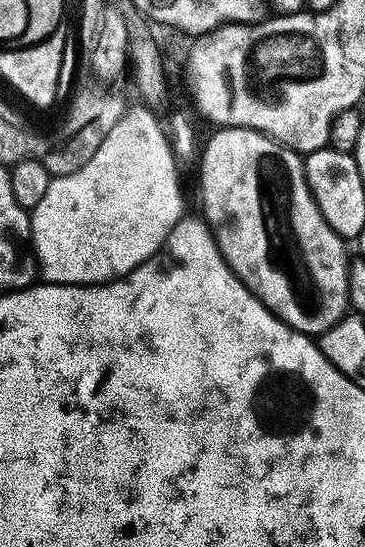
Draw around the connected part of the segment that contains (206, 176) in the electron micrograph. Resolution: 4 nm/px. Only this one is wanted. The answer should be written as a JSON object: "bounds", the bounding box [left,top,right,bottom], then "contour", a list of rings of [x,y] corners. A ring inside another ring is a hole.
{"bounds":[200,127,349,335],"contour":[[[220,127],[216,133],[204,145],[204,154],[200,157],[200,199],[204,203],[203,220],[208,222],[208,228],[212,231],[212,238],[216,241],[216,246],[221,255],[226,259],[226,263],[232,269],[233,275],[255,295],[280,320],[285,321],[291,329],[296,329],[300,333],[309,335],[319,335],[324,333],[334,323],[341,321],[349,312],[348,304],[348,263],[349,254],[344,254],[345,238],[342,238],[322,219],[322,211],[318,211],[318,203],[313,199],[312,192],[308,186],[308,180],[304,174],[304,163],[301,154],[295,153],[293,149],[287,149],[284,145],[279,145],[277,141],[264,136],[263,133],[253,129],[238,129],[235,127]]]}

